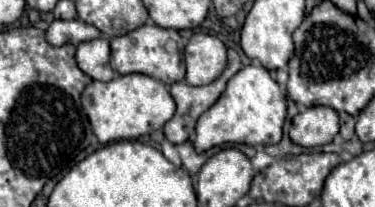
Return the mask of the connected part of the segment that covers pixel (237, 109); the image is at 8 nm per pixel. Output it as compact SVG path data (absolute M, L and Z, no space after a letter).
M249 64L241 68L229 82L219 100L199 116L197 120L197 152L205 152L221 144L277 144L281 140L281 130L287 114L287 100L279 84L269 76L263 66Z

